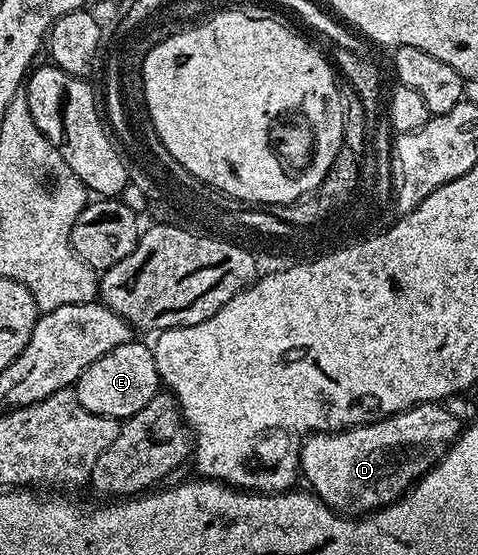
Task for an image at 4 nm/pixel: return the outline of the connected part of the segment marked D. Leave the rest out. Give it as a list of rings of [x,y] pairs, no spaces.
[[[444,403],[417,404],[406,412],[396,412],[382,420],[369,424],[357,424],[354,428],[343,428],[340,432],[318,432],[301,445],[301,467],[303,480],[314,496],[317,496],[333,511],[350,518],[360,518],[376,509],[396,504],[434,464],[444,458],[449,446],[461,434],[462,421],[445,409]]]

